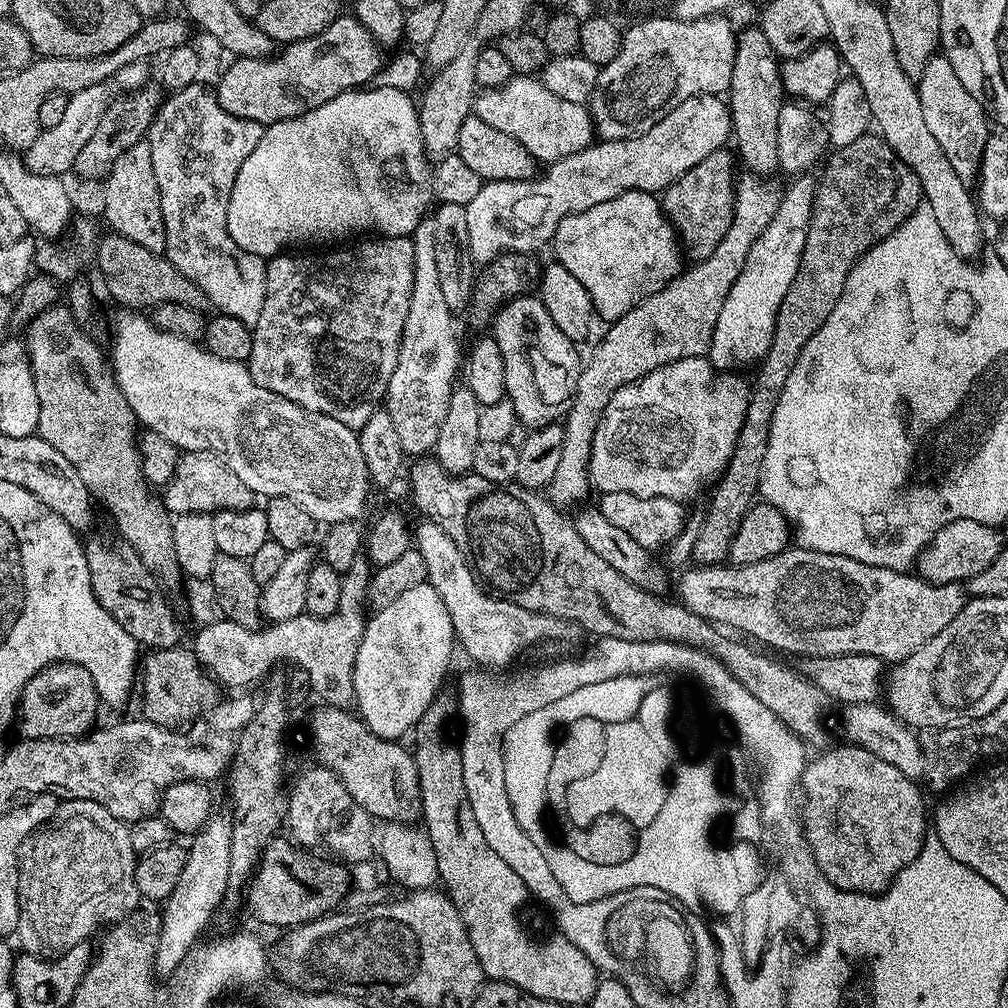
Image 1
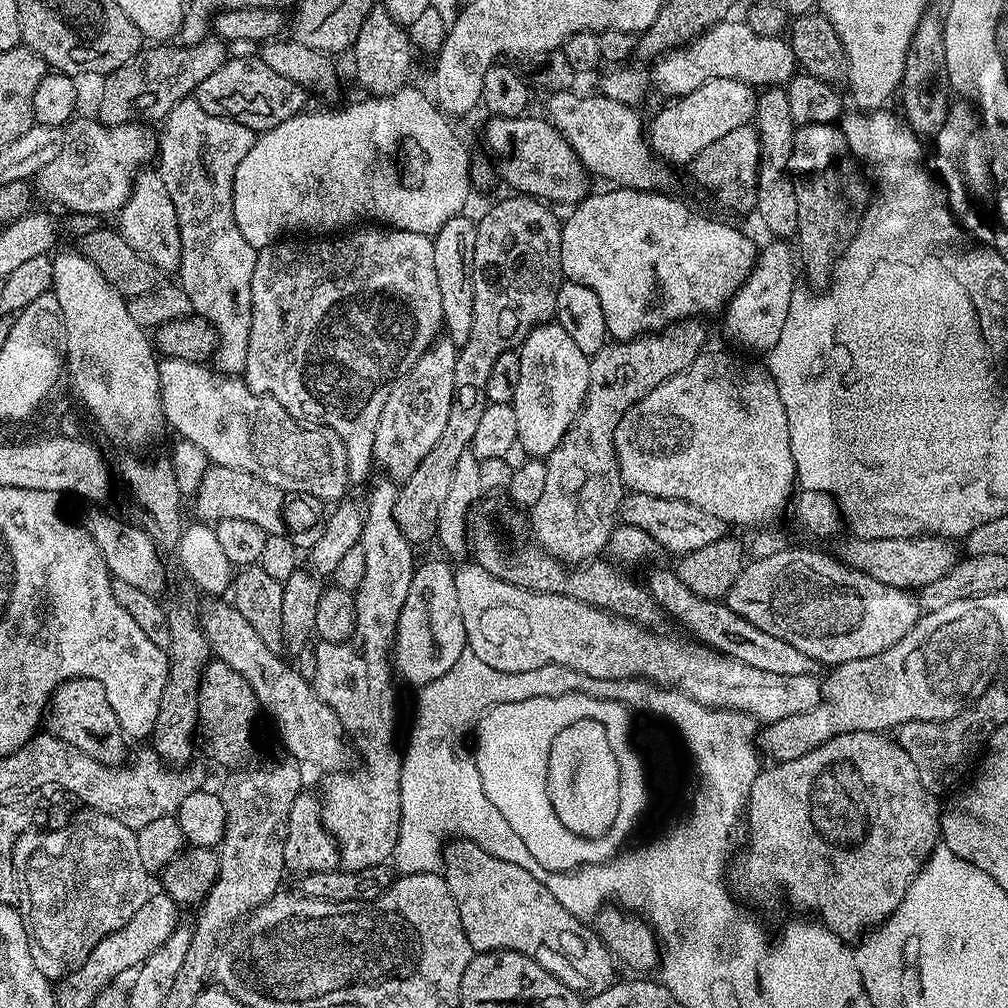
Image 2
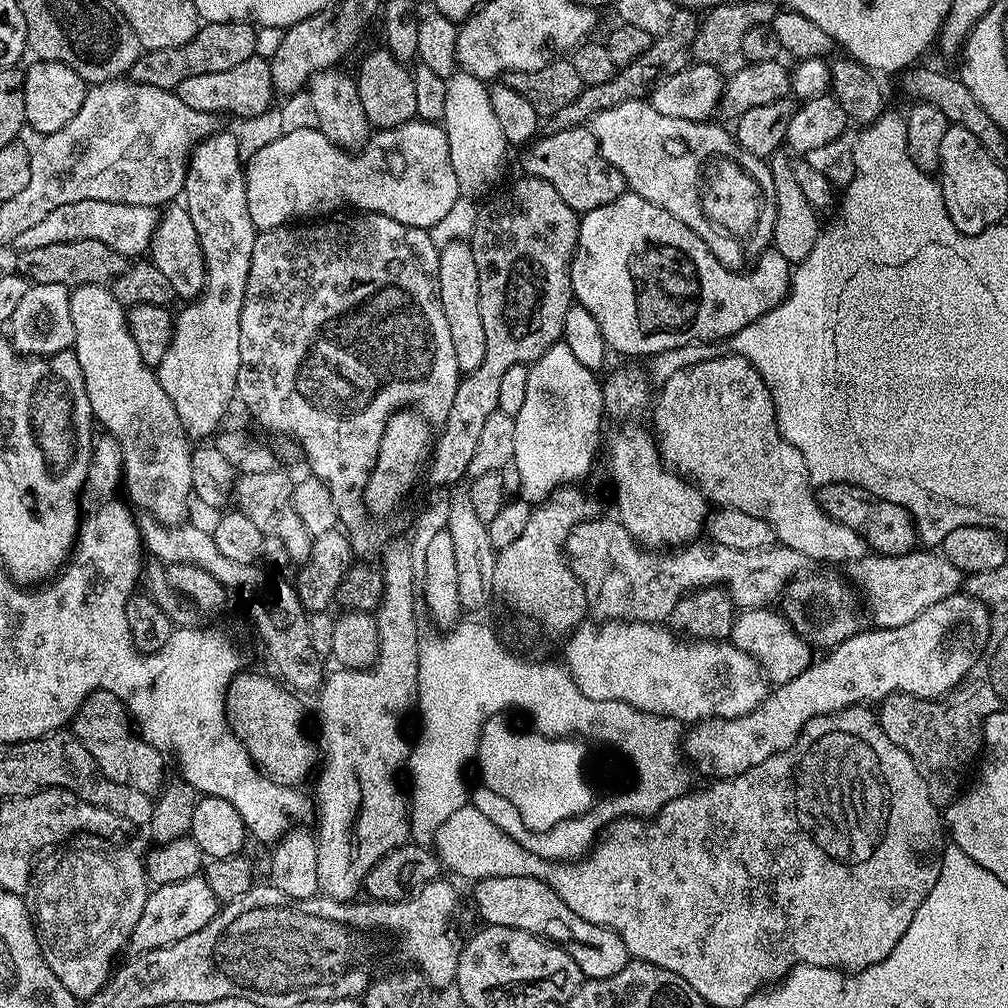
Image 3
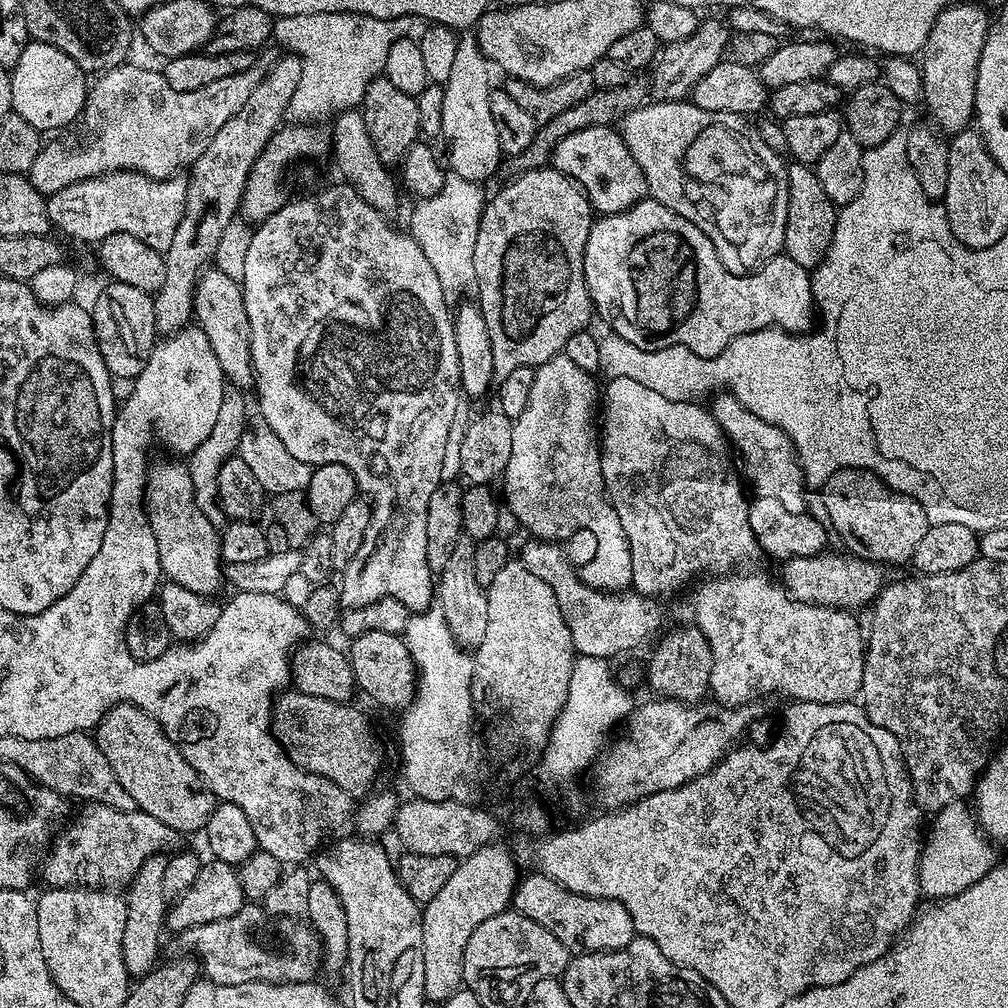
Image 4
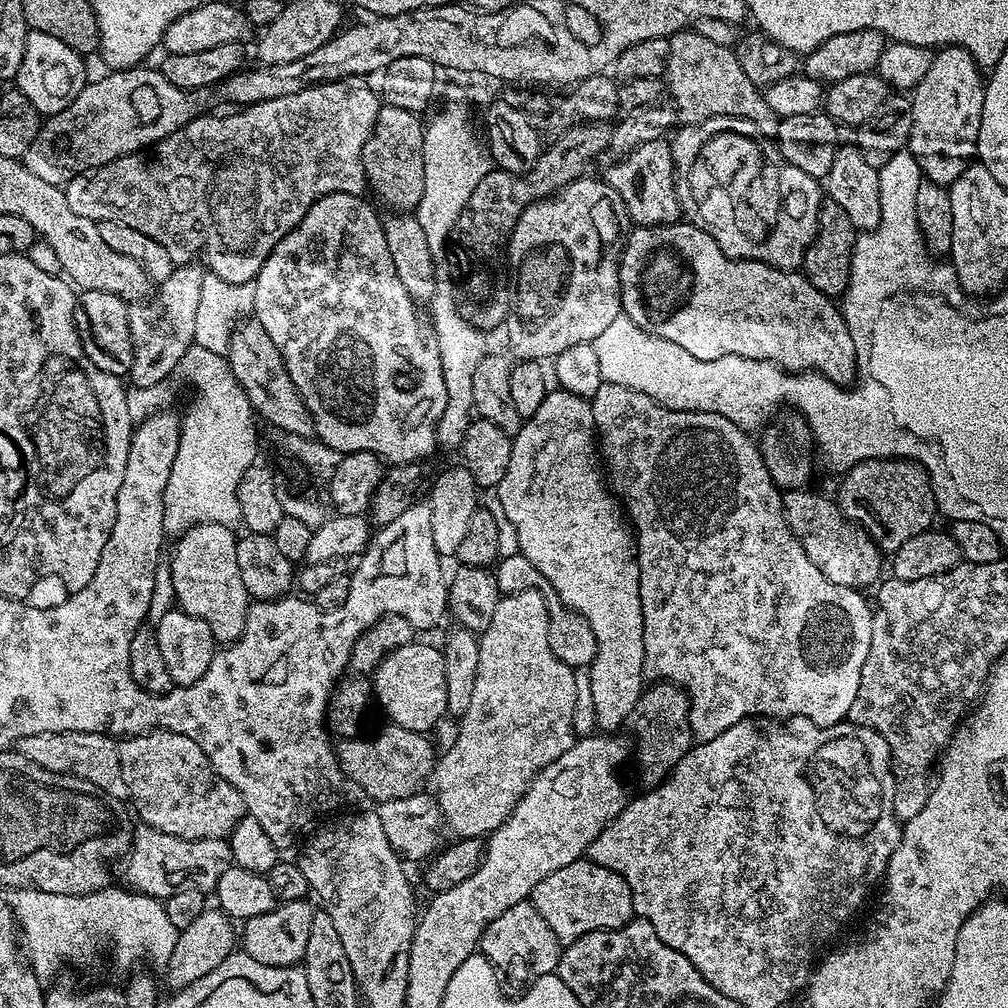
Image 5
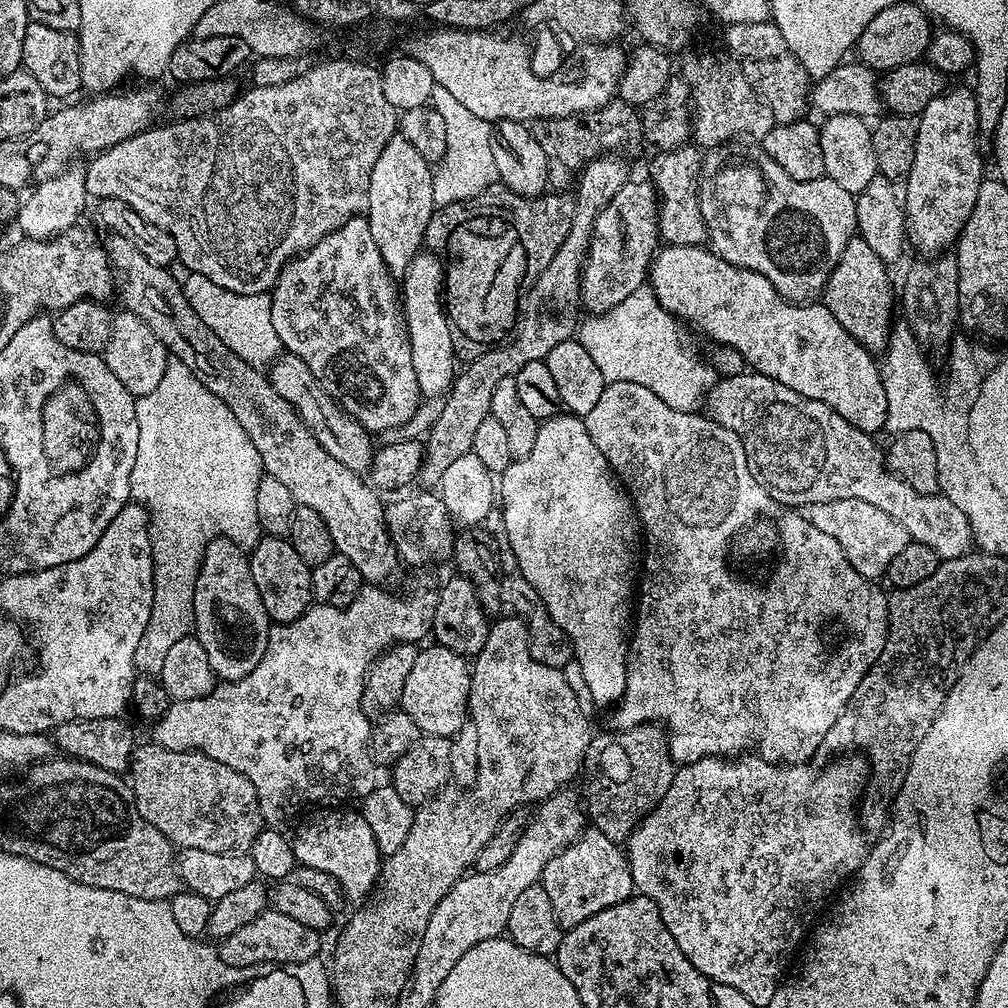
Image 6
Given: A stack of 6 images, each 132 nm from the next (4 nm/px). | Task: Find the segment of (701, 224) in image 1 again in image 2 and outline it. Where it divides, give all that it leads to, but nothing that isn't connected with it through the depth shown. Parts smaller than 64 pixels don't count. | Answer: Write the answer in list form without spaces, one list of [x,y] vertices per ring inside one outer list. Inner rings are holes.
[[[751,123],[730,130],[730,134],[718,138],[718,142],[706,146],[702,154],[692,160],[692,180],[705,188],[728,212],[749,212],[756,207],[756,179],[760,165],[760,134]]]

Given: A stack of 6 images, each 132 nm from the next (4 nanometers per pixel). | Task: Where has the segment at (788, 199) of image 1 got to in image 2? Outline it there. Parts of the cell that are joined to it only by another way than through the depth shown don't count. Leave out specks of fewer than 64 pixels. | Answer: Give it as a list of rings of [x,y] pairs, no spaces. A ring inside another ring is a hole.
[[[772,242],[776,244],[768,244],[759,249],[756,265],[752,268],[752,273],[744,279],[744,285],[732,295],[728,302],[728,307],[723,309],[724,316],[724,332],[736,344],[741,344],[744,348],[749,348],[752,352],[760,352],[767,354],[772,349],[774,342],[778,342],[778,337],[782,334],[782,326],[786,326],[786,314],[790,310],[790,298],[792,293],[797,291],[796,272],[798,276],[798,268],[794,263],[794,252],[787,248],[787,243]]]

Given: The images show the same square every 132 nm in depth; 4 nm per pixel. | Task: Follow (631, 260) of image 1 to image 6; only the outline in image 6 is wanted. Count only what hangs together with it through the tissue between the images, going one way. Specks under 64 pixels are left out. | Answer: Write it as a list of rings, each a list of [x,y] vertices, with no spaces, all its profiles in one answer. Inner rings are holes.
[[[670,244],[661,247],[656,255],[652,257],[652,267],[648,270],[647,283],[650,285],[652,292],[658,298],[658,302],[668,311],[670,316],[676,317],[677,321],[683,322],[685,325],[693,324],[700,331],[705,332],[708,336],[716,339],[717,345],[725,348],[735,348],[739,356],[743,356],[745,365],[751,371],[760,372],[766,378],[774,378],[778,382],[782,382],[782,386],[790,386],[790,390],[794,390],[798,394],[802,394],[811,400],[817,400],[826,405],[835,415],[842,417],[846,422],[850,422],[850,426],[854,426],[858,430],[869,434],[876,434],[879,428],[883,429],[888,422],[888,403],[886,402],[886,390],[884,389],[884,378],[881,369],[876,364],[870,352],[859,344],[859,342],[842,328],[841,323],[836,322],[834,316],[827,309],[823,302],[793,302],[784,299],[780,295],[780,291],[772,285],[770,278],[766,278],[762,274],[758,274],[749,268],[739,268],[730,262],[726,262],[721,256],[716,255],[711,247],[695,244],[694,246],[678,246]]]

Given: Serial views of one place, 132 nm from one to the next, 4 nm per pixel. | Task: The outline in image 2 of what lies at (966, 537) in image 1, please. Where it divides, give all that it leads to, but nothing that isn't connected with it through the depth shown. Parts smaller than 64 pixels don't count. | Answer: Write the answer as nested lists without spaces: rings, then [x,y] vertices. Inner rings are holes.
[[[935,534],[907,536],[906,538],[876,538],[863,540],[857,536],[847,538],[840,544],[838,559],[850,565],[854,570],[870,574],[870,578],[878,578],[878,582],[886,582],[886,586],[894,586],[905,590],[919,590],[930,582],[938,582],[942,574],[953,568],[958,553],[951,539]]]

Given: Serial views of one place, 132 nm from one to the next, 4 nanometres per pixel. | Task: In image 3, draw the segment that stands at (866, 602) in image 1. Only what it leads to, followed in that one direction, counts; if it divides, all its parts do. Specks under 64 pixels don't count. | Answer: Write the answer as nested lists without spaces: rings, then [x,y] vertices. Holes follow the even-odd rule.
[[[801,575],[784,589],[782,615],[791,624],[792,629],[809,644],[813,646],[825,644],[825,649],[831,650],[837,644],[846,642],[846,638],[850,638],[855,632],[861,631],[860,612],[862,616],[862,608],[851,583],[843,579],[840,581],[836,576],[808,575]]]

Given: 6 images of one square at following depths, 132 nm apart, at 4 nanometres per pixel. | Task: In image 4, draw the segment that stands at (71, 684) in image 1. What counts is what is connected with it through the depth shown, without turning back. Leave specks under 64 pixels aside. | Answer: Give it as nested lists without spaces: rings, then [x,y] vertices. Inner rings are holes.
[[[115,704],[96,725],[94,739],[139,811],[166,822],[177,834],[203,829],[217,806],[216,796],[153,716],[133,704]]]

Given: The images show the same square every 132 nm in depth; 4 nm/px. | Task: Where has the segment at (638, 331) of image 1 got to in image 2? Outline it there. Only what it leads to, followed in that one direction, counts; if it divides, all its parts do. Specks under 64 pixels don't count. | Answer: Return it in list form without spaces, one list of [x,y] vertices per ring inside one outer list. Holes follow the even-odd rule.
[[[687,318],[655,334],[609,342],[589,359],[590,386],[584,405],[565,434],[563,442],[546,457],[546,486],[542,489],[538,502],[530,510],[530,532],[535,543],[561,564],[580,566],[599,557],[607,549],[608,540],[618,526],[620,504],[626,495],[624,480],[616,461],[614,430],[630,405],[646,398],[646,394],[650,394],[654,386],[662,386],[662,382],[666,382],[674,374],[682,374],[682,370],[686,370],[686,366],[690,366],[690,362],[694,362],[694,358],[705,351],[707,344],[704,343],[708,340],[708,332],[699,322],[699,319]]]

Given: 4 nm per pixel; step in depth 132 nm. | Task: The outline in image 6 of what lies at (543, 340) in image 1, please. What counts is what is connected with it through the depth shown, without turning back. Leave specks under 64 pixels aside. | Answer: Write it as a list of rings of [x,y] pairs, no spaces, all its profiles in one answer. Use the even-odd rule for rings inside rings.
[[[561,414],[559,416],[551,416],[548,420],[543,421],[536,429],[536,437],[534,438],[534,446],[530,450],[530,454],[513,459],[512,465],[509,468],[499,473],[498,476],[498,504],[503,509],[506,533],[509,534],[509,544],[514,552],[514,558],[517,559],[516,572],[522,577],[526,578],[526,582],[530,582],[530,586],[534,586],[534,590],[538,590],[540,595],[539,601],[550,614],[550,618],[563,630],[572,642],[572,654],[574,657],[574,668],[580,671],[580,680],[584,683],[584,688],[588,691],[588,696],[596,704],[608,704],[607,706],[615,705],[622,698],[622,694],[626,690],[626,666],[628,665],[628,645],[630,643],[630,625],[634,620],[634,593],[638,588],[638,565],[642,560],[642,529],[640,526],[640,518],[636,515],[636,507],[632,504],[632,497],[628,495],[627,491],[622,487],[619,479],[614,475],[608,459],[602,454],[602,450],[598,450],[598,446],[594,446],[594,442],[590,442],[590,434],[586,430],[583,419],[579,416],[571,414]]]

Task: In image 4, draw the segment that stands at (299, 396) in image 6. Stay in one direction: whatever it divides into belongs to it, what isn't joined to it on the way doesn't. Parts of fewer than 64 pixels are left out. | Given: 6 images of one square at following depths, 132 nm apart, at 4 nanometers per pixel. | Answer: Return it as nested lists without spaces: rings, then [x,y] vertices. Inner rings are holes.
[[[215,266],[209,267],[196,283],[196,293],[192,303],[195,323],[210,338],[210,346],[218,358],[218,366],[222,366],[222,374],[233,389],[251,389],[254,375],[251,360],[251,330],[244,309],[244,294],[241,285],[234,278],[227,277]]]

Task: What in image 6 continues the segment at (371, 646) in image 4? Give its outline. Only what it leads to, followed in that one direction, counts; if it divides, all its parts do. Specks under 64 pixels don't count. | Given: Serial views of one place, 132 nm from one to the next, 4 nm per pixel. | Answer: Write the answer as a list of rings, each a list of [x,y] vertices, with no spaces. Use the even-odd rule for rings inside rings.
[[[432,642],[429,643],[429,648],[426,646],[420,648],[420,653],[418,654],[418,659],[414,661],[414,666],[410,669],[410,674],[406,677],[406,684],[402,686],[402,698],[399,702],[399,707],[406,714],[410,714],[410,718],[414,718],[414,722],[420,727],[421,733],[426,736],[446,736],[451,738],[453,734],[457,732],[460,727],[465,724],[469,719],[468,714],[468,695],[470,694],[470,678],[472,677],[472,669],[470,667],[469,661],[465,657],[454,654],[454,650],[450,650],[446,646]]]

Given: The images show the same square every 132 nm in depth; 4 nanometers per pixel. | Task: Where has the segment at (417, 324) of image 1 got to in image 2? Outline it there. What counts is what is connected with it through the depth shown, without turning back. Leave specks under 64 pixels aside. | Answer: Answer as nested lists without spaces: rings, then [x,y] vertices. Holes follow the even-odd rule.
[[[440,338],[425,350],[422,358],[388,388],[388,397],[376,427],[376,441],[372,447],[375,463],[384,467],[385,477],[403,482],[418,470],[418,462],[434,450],[434,442],[450,418],[450,402],[454,394],[454,362],[457,345],[447,338]]]

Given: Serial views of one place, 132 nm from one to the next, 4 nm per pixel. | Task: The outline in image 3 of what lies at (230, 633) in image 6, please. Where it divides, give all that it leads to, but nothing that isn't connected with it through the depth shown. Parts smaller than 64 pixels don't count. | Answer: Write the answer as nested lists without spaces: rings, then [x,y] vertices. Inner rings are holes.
[[[87,284],[81,288],[71,289],[72,297],[70,298],[70,318],[74,322],[74,351],[78,358],[78,366],[82,366],[82,378],[86,382],[86,394],[90,398],[90,406],[92,414],[97,425],[104,427],[103,431],[114,437],[118,442],[118,446],[122,450],[122,462],[124,463],[124,479],[123,487],[126,489],[127,497],[133,505],[141,504],[145,513],[151,513],[151,516],[158,523],[167,525],[176,525],[185,523],[192,495],[192,479],[190,478],[190,462],[192,461],[193,441],[190,439],[187,428],[178,418],[178,410],[174,410],[174,402],[170,402],[170,394],[166,394],[166,390],[162,390],[162,386],[158,382],[153,365],[147,364],[142,358],[142,354],[138,354],[138,346],[134,343],[134,338],[128,329],[128,318],[126,315],[125,305],[118,303],[114,298],[111,287],[103,284]]]

